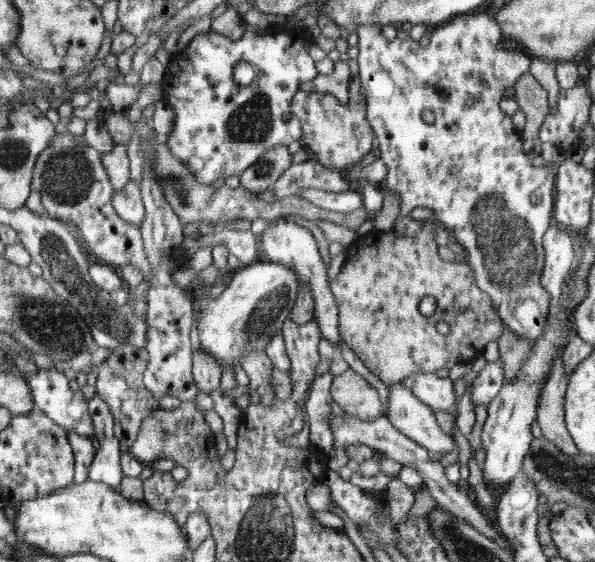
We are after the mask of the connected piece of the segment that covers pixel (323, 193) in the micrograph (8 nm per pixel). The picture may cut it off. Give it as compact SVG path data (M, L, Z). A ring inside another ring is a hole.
M357 187L350 191L340 192L304 188L298 192L298 195L316 206L332 210L332 212L354 212L358 208L364 208L363 195Z

